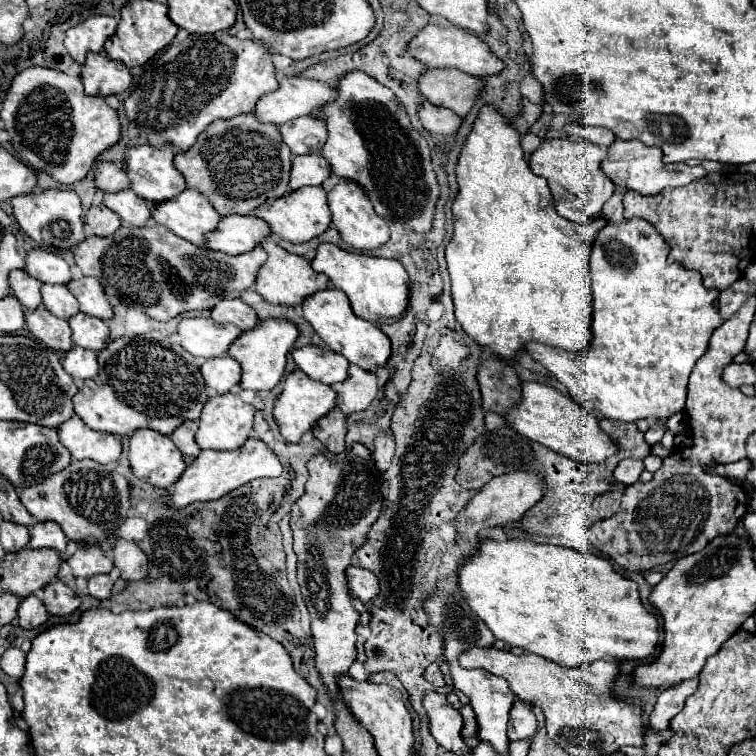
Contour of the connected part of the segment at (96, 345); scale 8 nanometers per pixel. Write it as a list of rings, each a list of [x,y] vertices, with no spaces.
[[[77,313],[69,319],[69,325],[73,329],[73,343],[77,347],[89,349],[89,351],[101,351],[105,349],[105,339],[109,337],[109,327],[97,319],[89,317],[85,313]]]

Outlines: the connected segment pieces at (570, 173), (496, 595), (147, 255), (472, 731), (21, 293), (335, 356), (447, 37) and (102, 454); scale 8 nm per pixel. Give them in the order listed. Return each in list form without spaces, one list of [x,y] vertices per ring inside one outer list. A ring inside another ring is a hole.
[[[549,139],[529,157],[531,171],[547,179],[547,185],[553,195],[555,211],[569,219],[575,213],[583,217],[597,217],[605,201],[615,193],[615,185],[601,171],[601,161],[607,155],[607,147],[599,147],[591,141],[571,141],[571,139]]]
[[[487,539],[461,567],[459,589],[469,607],[493,631],[495,639],[511,647],[523,647],[563,667],[581,667],[597,659],[647,659],[655,653],[659,643],[657,617],[643,607],[637,583],[617,573],[611,561],[599,555],[531,541],[509,539],[501,543]]]
[[[127,225],[109,237],[91,235],[73,247],[73,253],[83,275],[99,279],[109,297],[119,297],[125,305],[141,307],[157,321],[169,321],[195,309],[211,311],[217,301],[239,297],[241,291],[255,285],[257,273],[267,259],[265,249],[255,247],[235,257],[217,253],[217,261],[197,261],[197,245],[177,237],[163,225]]]
[[[461,705],[461,715],[463,715],[463,739],[469,747],[475,747],[479,741],[477,741],[477,719],[473,715],[473,709],[469,705]]]
[[[15,269],[9,275],[9,285],[13,295],[19,299],[19,303],[23,307],[27,307],[29,311],[37,309],[43,299],[41,299],[41,283],[37,279],[33,279],[27,271],[23,269]]]
[[[307,345],[307,347],[295,349],[293,359],[297,367],[305,371],[309,377],[313,377],[315,381],[333,385],[333,383],[341,383],[347,379],[349,361],[331,349]]]
[[[433,23],[427,25],[425,29],[421,29],[421,33],[417,37],[411,39],[409,53],[415,59],[419,59],[421,63],[425,63],[429,69],[453,67],[453,69],[465,71],[475,77],[491,77],[491,75],[497,75],[505,67],[505,63],[491,53],[491,49],[485,41],[481,41],[477,35],[473,35],[465,29],[453,27],[453,25],[433,25]]]
[[[73,415],[59,427],[61,443],[71,451],[73,459],[91,459],[97,463],[115,463],[121,457],[121,441],[111,433],[89,429],[79,415]]]

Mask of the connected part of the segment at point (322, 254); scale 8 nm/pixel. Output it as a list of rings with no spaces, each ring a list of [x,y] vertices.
[[[321,243],[317,247],[317,255],[313,257],[311,265],[315,271],[325,273],[331,279],[333,287],[341,289],[349,297],[353,313],[369,323],[379,323],[385,319],[399,319],[407,309],[409,275],[397,259],[347,253],[339,249],[337,245]]]

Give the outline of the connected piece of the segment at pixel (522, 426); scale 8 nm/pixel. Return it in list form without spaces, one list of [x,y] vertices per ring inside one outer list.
[[[523,383],[523,399],[517,407],[513,407],[505,419],[517,433],[533,439],[559,455],[575,459],[579,463],[603,463],[613,453],[617,453],[617,445],[609,439],[607,433],[601,431],[597,415],[593,415],[591,407],[575,403],[571,397],[561,391],[543,385],[543,383]]]

